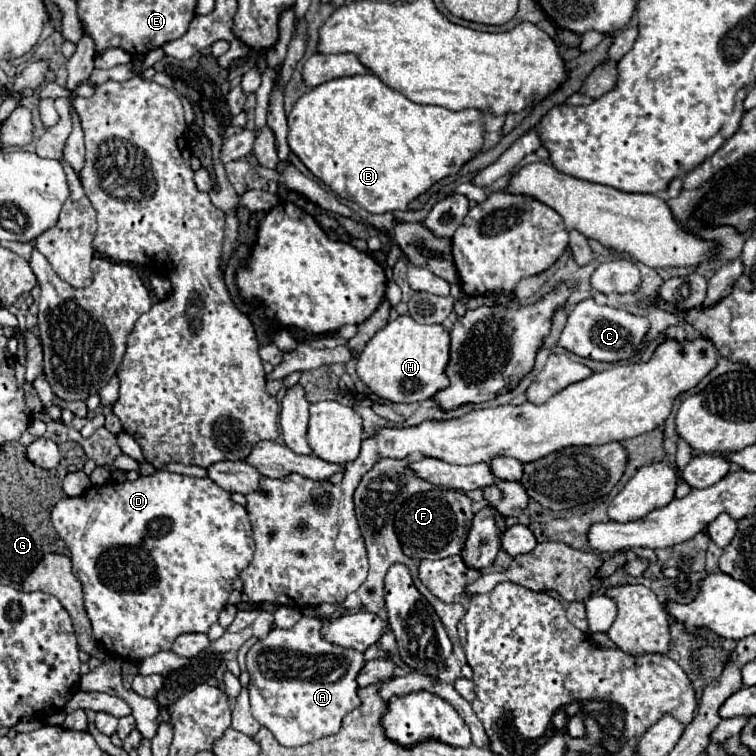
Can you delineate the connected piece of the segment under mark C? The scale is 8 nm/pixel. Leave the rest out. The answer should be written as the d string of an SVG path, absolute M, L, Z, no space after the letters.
M585 299L571 309L559 345L565 347L567 351L573 351L579 357L595 361L623 361L635 355L647 329L649 329L647 317L639 317L625 309L609 305L597 305L593 299Z

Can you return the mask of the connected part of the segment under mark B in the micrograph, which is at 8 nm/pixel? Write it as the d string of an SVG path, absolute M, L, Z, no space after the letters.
M353 75L327 81L307 91L291 109L289 147L301 163L339 197L355 201L369 213L405 211L407 203L423 195L437 181L459 173L483 145L481 111L449 111L435 105L417 105L399 91L387 87L377 75Z

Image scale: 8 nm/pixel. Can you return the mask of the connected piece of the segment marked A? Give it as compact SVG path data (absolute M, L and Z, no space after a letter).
M303 615L291 629L273 629L247 653L253 717L285 747L307 745L339 733L343 717L361 705L357 675L363 665L363 653L325 641L321 621L315 617Z

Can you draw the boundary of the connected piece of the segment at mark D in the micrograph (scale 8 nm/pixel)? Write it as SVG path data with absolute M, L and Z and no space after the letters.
M155 471L149 477L141 475L137 481L125 481L125 483L113 481L107 485L101 485L101 487L91 487L79 497L61 499L51 511L51 521L53 521L53 527L57 529L59 537L67 543L67 547L71 551L73 573L83 585L85 609L87 609L87 615L91 619L95 639L101 641L107 649L109 649L109 641L111 641L111 649L125 661L141 661L141 659L151 657L159 651L169 651L173 641L181 633L207 633L209 627L213 623L217 623L221 609L227 605L227 599L233 591L231 589L233 579L237 579L241 569L245 569L251 563L253 551L255 551L255 541L251 537L251 525L249 525L247 511L241 505L233 503L231 495L227 491L223 491L219 485L215 485L207 477L199 479L199 477L177 475L177 473L169 473L169 471Z

